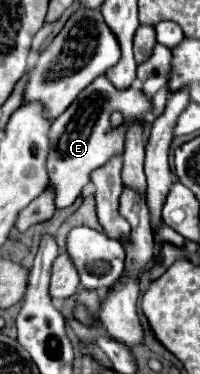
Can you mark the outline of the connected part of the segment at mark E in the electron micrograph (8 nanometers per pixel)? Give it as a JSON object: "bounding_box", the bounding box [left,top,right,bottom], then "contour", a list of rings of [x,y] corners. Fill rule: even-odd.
{"bounding_box":[46,76,152,208],"contour":[[[98,76],[94,84],[84,88],[74,104],[66,108],[64,114],[60,114],[48,132],[50,138],[50,152],[46,158],[46,170],[48,170],[48,186],[54,192],[54,204],[56,208],[68,208],[74,204],[78,194],[84,190],[84,186],[90,182],[90,174],[106,164],[110,156],[124,152],[124,132],[126,132],[126,120],[138,118],[146,124],[152,120],[152,102],[150,98],[138,90],[136,86],[130,86],[128,90],[116,90],[106,76]],[[114,110],[120,110],[124,116],[124,124],[118,130],[110,128],[110,114]]]}

